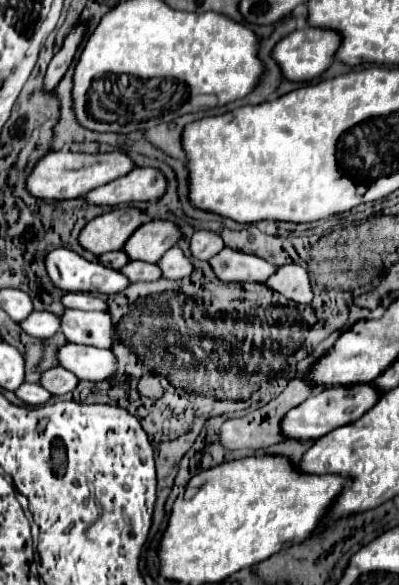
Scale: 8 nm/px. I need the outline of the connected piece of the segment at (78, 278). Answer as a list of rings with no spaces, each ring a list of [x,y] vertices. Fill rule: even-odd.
[[[65,247],[47,253],[45,269],[51,283],[63,291],[117,293],[129,285],[119,271],[103,267],[101,263],[91,263]]]

